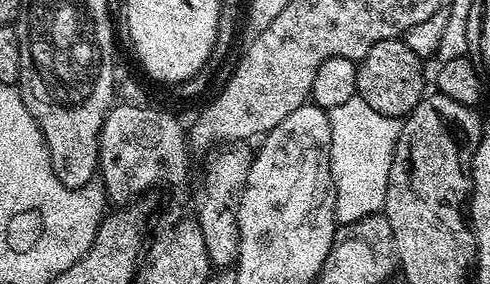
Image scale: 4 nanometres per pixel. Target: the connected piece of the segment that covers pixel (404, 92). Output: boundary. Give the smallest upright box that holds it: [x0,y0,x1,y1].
[357,38,427,120]

